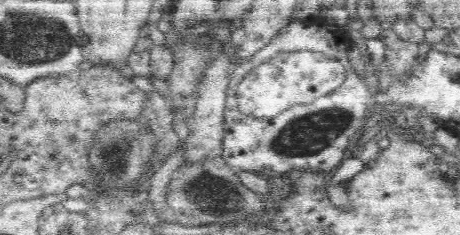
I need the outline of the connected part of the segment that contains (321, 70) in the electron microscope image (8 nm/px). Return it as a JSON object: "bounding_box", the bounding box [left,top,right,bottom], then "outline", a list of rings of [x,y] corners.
{"bounding_box":[233,49,348,118],"outline":[[[309,49],[277,51],[263,62],[233,90],[240,111],[257,118],[273,117],[292,105],[307,105],[328,96],[344,83],[348,66],[337,58]]]}

